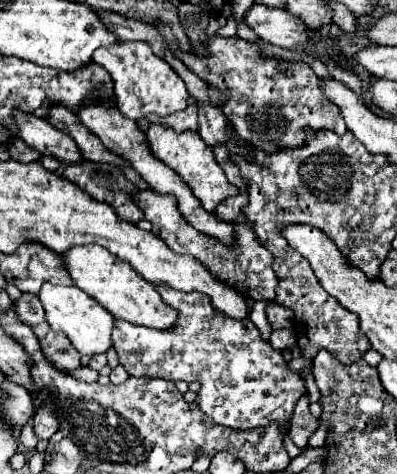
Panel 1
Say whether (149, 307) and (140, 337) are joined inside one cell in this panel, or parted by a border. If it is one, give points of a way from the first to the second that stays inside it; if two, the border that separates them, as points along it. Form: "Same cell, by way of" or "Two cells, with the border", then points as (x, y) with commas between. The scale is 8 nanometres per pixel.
Two cells, with the border (116, 320), (156, 330), (173, 329), (174, 324), (177, 323), (177, 312), (162, 300), (161, 294), (158, 294), (153, 283)

